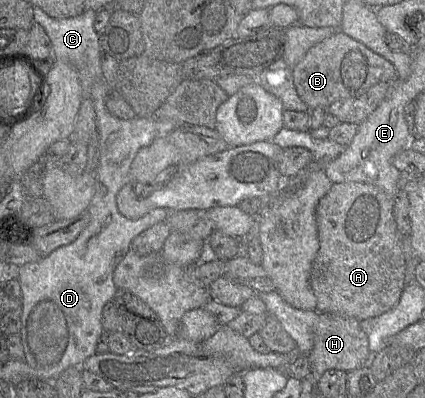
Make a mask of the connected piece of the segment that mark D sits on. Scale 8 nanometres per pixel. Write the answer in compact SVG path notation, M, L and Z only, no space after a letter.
M104 79L96 81L90 92L97 119L97 131L100 142L99 164L95 169L95 192L86 210L89 222L80 235L70 244L55 249L36 262L20 266L18 280L22 291L22 316L20 338L23 345L23 360L34 371L34 377L53 381L61 372L72 366L80 366L88 357L96 353L96 346L103 332L101 313L103 306L112 300L117 291L113 282L113 273L122 258L131 250L132 240L153 225L166 221L170 211L157 208L136 220L124 217L118 210L116 195L127 183L131 183L130 166L142 145L142 135L148 132L156 139L168 140L176 147L174 167L183 167L200 158L229 149L229 145L216 131L204 126L183 122L158 121L150 116L122 120L113 116L105 106L105 96L109 85Z

